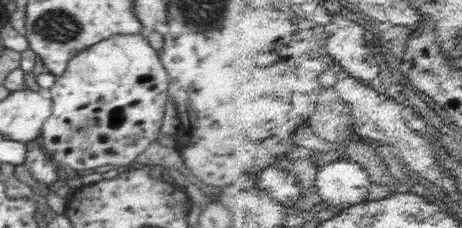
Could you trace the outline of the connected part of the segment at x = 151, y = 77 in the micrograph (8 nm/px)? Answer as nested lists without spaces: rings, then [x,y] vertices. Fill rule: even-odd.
[[[143,33],[116,35],[88,47],[72,57],[64,74],[45,91],[52,101],[52,114],[38,138],[43,150],[58,163],[66,175],[86,175],[102,165],[129,165],[157,139],[169,97],[169,76],[159,53]]]

